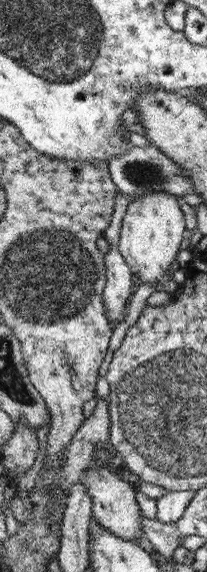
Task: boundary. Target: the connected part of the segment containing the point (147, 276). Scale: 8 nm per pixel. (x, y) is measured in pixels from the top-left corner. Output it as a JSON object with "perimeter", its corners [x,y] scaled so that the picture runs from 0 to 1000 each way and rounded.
{"perimeter":[[[734,337],[647,344],[647,353],[618,358],[609,376],[589,388],[580,407],[580,444],[638,477],[696,495],[768,495],[787,491],[831,456],[860,446],[879,407],[899,404],[899,386],[879,365],[850,351],[850,341]]]}

